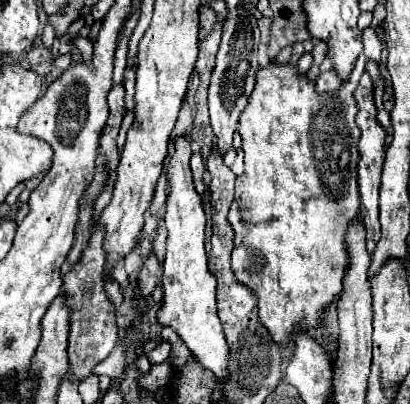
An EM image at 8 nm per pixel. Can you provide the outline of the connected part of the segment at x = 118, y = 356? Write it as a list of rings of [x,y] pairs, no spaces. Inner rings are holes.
[[[116,346],[112,350],[112,354],[94,368],[94,374],[96,376],[110,376],[112,380],[120,380],[120,376],[124,374],[124,350],[122,350],[122,346]]]

